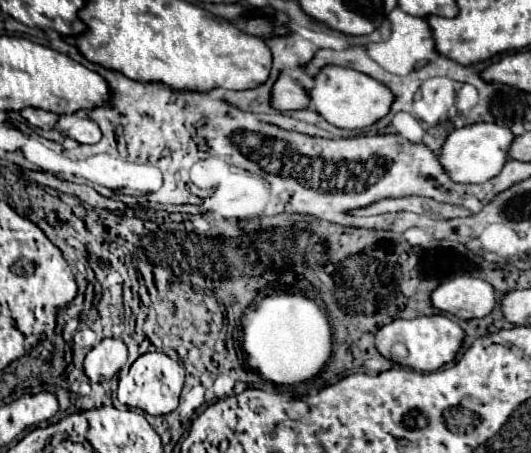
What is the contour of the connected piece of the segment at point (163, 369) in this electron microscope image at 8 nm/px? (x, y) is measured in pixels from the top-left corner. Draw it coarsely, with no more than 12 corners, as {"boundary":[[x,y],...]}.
{"boundary":[[142,354],[118,382],[118,402],[152,416],[178,408],[184,366]]}

